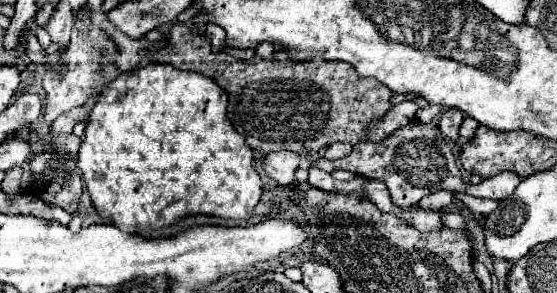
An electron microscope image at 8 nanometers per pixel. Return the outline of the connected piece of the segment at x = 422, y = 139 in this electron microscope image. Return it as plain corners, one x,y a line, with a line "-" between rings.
410,121
406,127
398,127
388,139
380,143
358,143
354,145
352,153
338,159
330,161
330,171
332,169
344,169
352,171
360,177
376,177
382,179
392,195
392,201
396,205
408,207
416,205
422,197
440,191
440,189
450,189
464,193
466,185
460,179
460,171
456,167
456,159
448,145
444,143
438,125
434,123
420,123
420,121

